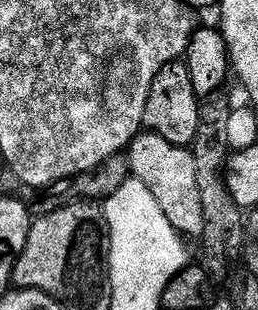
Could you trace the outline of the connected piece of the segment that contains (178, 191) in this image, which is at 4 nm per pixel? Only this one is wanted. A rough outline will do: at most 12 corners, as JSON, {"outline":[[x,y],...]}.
{"outline":[[144,130],[127,144],[130,176],[169,223],[202,236],[190,148]]}

